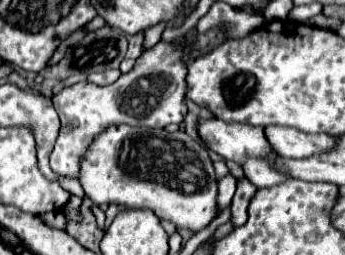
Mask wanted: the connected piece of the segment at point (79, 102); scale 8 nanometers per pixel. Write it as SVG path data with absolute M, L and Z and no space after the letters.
M211 29L205 35L197 35L197 45L193 47L193 53L189 57L185 55L185 39L179 47L171 43L157 43L155 47L143 51L143 55L135 61L135 67L129 73L121 75L115 83L101 87L83 81L53 95L53 105L61 117L61 133L51 153L51 169L59 177L77 179L77 175L81 173L83 157L87 155L87 147L91 145L91 141L95 141L95 135L99 135L103 129L109 129L111 125L125 123L135 127L165 127L169 123L181 123L187 113L187 105L183 103L183 97L187 93L185 61L211 51L223 41L225 35L217 29Z

